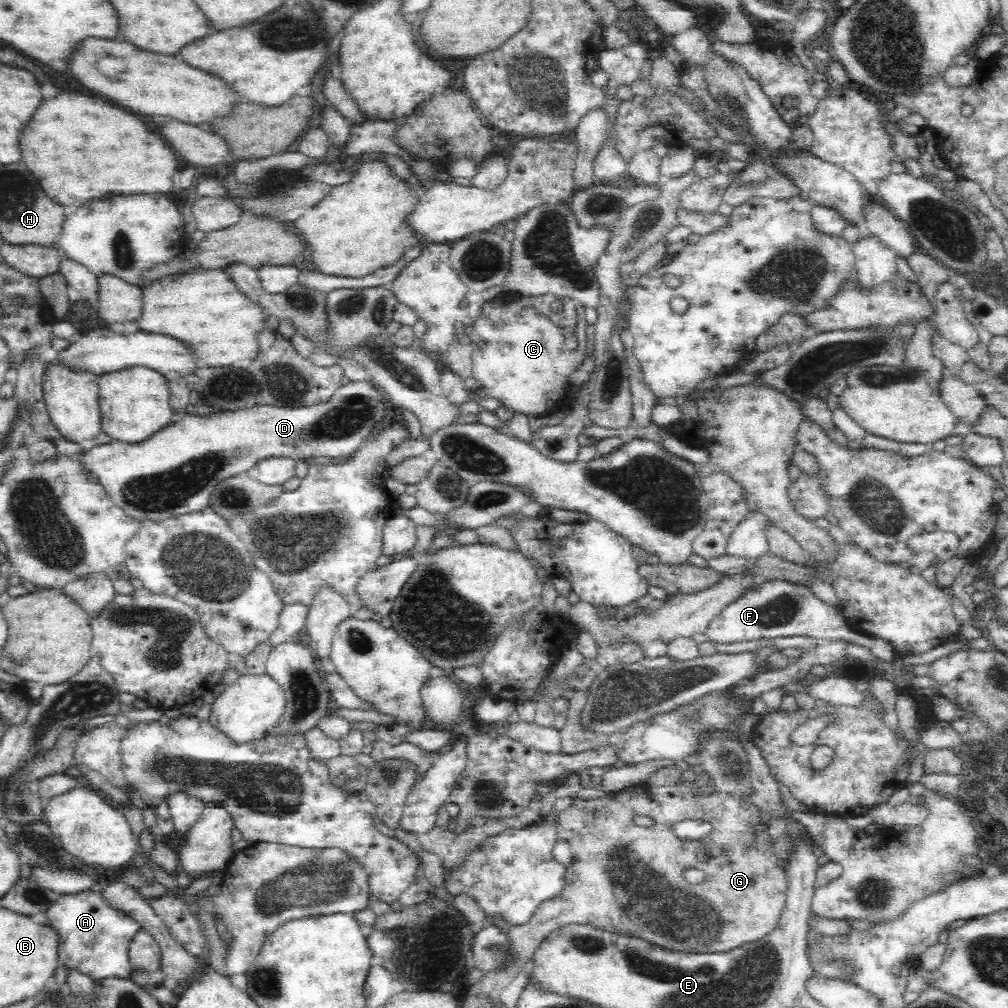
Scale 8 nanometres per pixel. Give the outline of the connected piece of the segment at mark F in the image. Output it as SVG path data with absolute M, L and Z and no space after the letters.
M782 577L752 584L710 619L705 634L708 640L721 644L759 638L784 638L784 636L852 640L857 644L868 646L874 655L882 660L890 662L899 657L895 646L887 640L853 630L838 606L832 607L818 594L814 594L811 583L794 582Z

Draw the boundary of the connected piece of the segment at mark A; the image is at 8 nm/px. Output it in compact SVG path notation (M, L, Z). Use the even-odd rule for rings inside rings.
M100 888L59 896L46 912L57 933L58 962L86 974L92 981L110 977L128 979L133 973L128 949L132 938L143 930L128 914L106 905Z

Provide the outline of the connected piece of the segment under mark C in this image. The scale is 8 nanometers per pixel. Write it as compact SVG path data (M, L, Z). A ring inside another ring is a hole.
M577 304L576 342L575 350L567 350L563 338L556 333L552 321L544 313L534 307L521 308L514 316L514 320L505 320L498 329L496 340L484 348L475 350L471 354L472 377L482 384L482 390L487 397L495 398L514 413L524 415L539 415L559 413L570 410L574 404L570 391L570 376L584 363L587 352L587 327L585 307Z

